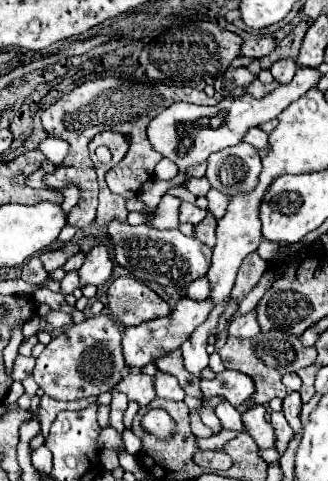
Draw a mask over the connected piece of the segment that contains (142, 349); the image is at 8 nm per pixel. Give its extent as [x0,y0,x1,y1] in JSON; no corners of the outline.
[122,299,210,369]

